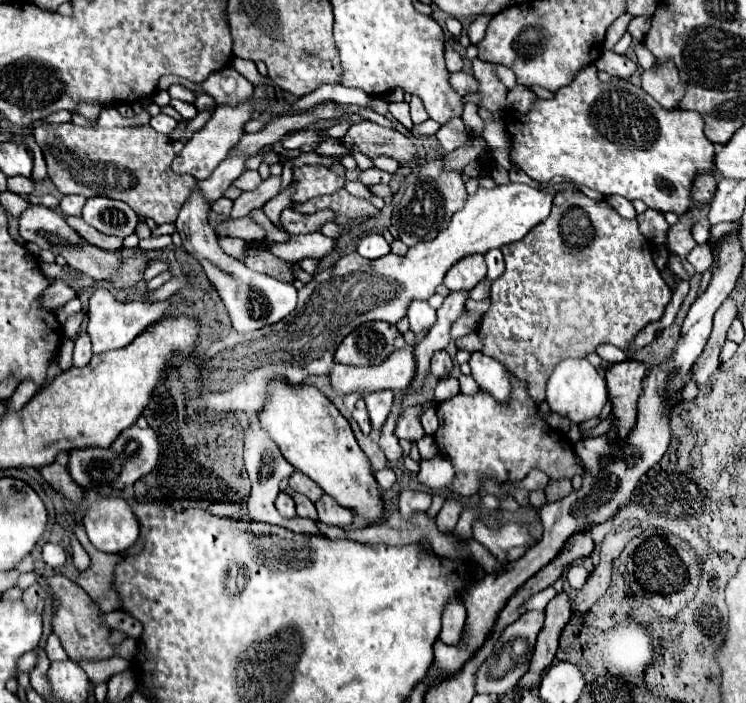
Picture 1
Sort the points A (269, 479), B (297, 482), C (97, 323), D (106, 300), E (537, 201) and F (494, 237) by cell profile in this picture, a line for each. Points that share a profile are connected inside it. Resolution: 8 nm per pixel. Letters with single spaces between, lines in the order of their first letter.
A
B
C D
E F

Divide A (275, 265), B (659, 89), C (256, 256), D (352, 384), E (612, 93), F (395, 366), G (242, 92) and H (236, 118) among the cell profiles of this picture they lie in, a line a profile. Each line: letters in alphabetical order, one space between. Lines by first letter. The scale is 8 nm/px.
A C
B
D F
E
G
H

